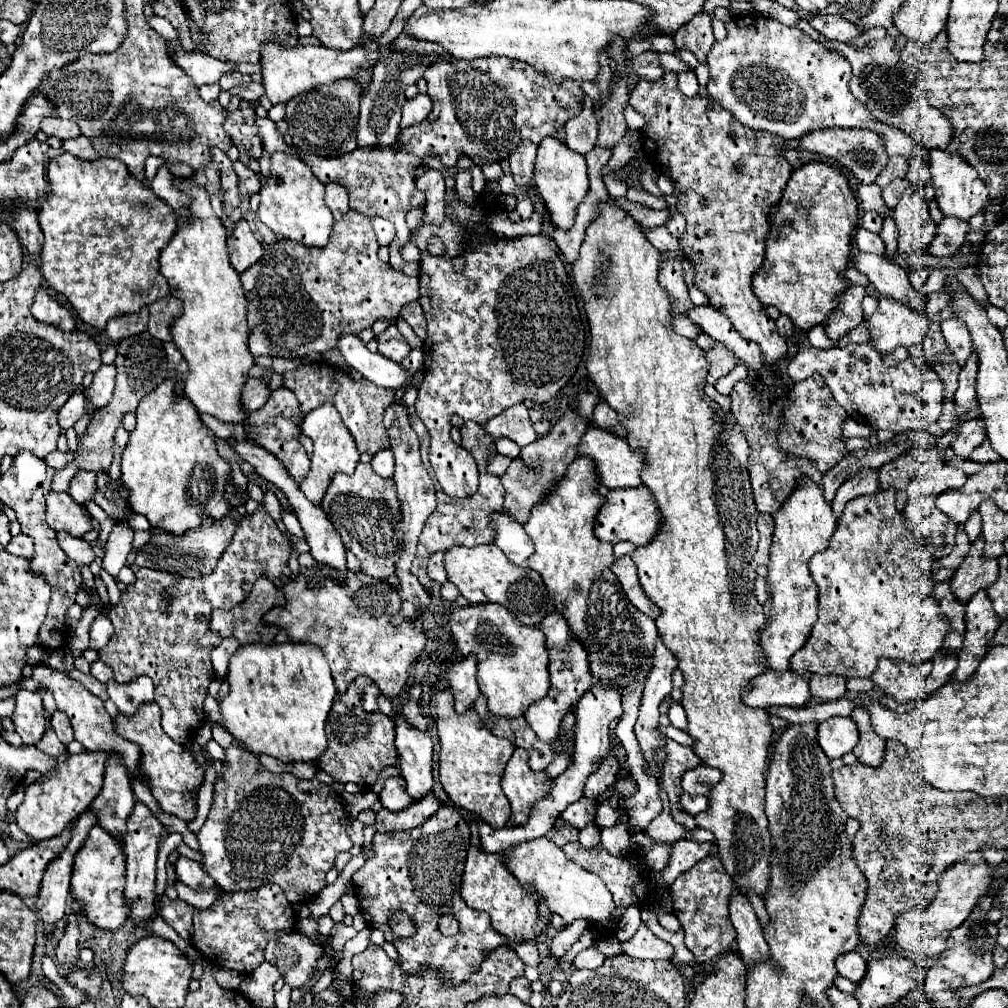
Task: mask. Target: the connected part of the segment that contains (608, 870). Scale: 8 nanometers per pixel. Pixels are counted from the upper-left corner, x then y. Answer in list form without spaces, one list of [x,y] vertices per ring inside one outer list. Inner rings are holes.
[[[577,842],[565,844],[563,852],[569,860],[579,864],[581,868],[585,868],[593,874],[599,874],[599,878],[611,890],[619,914],[623,914],[627,910],[627,906],[631,906],[631,904],[641,904],[637,900],[637,896],[633,894],[633,884],[639,880],[645,880],[645,876],[639,874],[637,870],[633,870],[633,866],[629,864],[627,858],[615,858],[615,856],[607,854],[601,846],[597,846],[593,850],[585,850]]]

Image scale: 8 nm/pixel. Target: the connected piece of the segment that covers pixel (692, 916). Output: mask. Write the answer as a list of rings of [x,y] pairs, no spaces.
[[[719,854],[705,856],[687,872],[675,878],[671,884],[673,912],[683,926],[685,944],[693,952],[695,962],[711,962],[719,954],[727,952],[737,938],[737,932],[729,920],[729,894],[733,890],[733,880],[727,876]]]

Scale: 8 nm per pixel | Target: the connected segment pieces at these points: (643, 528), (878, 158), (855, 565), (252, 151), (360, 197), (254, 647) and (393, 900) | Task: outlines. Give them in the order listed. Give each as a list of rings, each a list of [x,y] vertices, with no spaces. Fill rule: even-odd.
[[[639,486],[639,488],[619,488],[619,490],[611,490],[611,488],[599,488],[599,492],[603,492],[603,496],[607,498],[603,508],[599,510],[599,516],[595,518],[595,536],[601,542],[633,542],[635,546],[645,546],[647,542],[651,542],[659,528],[663,526],[663,516],[659,516],[659,508],[651,496],[651,490],[647,490],[647,486]]]
[[[823,128],[819,132],[811,132],[807,136],[801,136],[797,142],[799,142],[799,150],[815,152],[815,154],[821,154],[821,156],[837,160],[839,164],[849,168],[859,182],[865,182],[865,184],[875,182],[879,172],[889,162],[885,146],[883,146],[883,140],[875,132],[871,132],[871,130],[859,130],[859,128]]]
[[[891,488],[879,490],[871,496],[857,496],[855,500],[849,500],[839,516],[835,534],[829,540],[829,548],[817,552],[809,560],[811,576],[819,586],[819,614],[811,636],[791,658],[791,670],[857,678],[871,676],[881,656],[903,660],[909,664],[931,660],[933,654],[941,650],[943,640],[949,632],[949,624],[947,620],[943,620],[939,602],[933,594],[933,562],[935,558],[917,544],[911,532],[907,532],[903,514],[895,508],[895,492],[891,492]]]
[[[241,102],[237,110],[227,112],[223,128],[233,140],[233,144],[239,148],[239,152],[251,158],[259,158],[263,146],[261,146],[261,136],[255,128],[253,116],[255,116],[255,106],[251,102]]]
[[[491,56],[487,60],[449,60],[449,62],[437,62],[431,64],[423,78],[429,84],[429,96],[433,98],[433,112],[427,120],[421,124],[415,124],[407,130],[401,130],[397,148],[365,148],[365,150],[355,150],[337,158],[325,158],[325,156],[311,156],[309,152],[303,152],[295,146],[291,150],[301,156],[301,160],[307,162],[307,166],[313,170],[313,174],[323,182],[339,182],[347,188],[351,200],[349,206],[351,210],[369,214],[369,216],[381,216],[389,222],[395,224],[395,242],[389,246],[389,264],[401,272],[405,266],[405,260],[399,252],[403,244],[409,240],[409,230],[405,226],[405,214],[412,208],[424,207],[426,198],[423,194],[416,192],[415,178],[419,178],[425,170],[423,158],[429,154],[445,156],[447,154],[447,168],[455,164],[455,160],[463,154],[471,156],[477,164],[483,164],[487,160],[501,160],[509,158],[509,154],[515,150],[515,146],[521,140],[531,140],[539,144],[543,138],[553,136],[557,140],[565,140],[565,122],[581,112],[581,100],[583,100],[583,90],[579,84],[565,80],[563,84],[555,84],[553,80],[547,80],[543,72],[531,68],[529,64],[517,62],[517,60],[507,60],[499,56]]]
[[[247,644],[241,646],[229,660],[229,694],[221,700],[223,726],[233,738],[247,744],[253,754],[269,754],[283,762],[315,762],[327,748],[325,720],[335,702],[337,690],[331,678],[329,664],[315,644]]]
[[[445,804],[419,828],[407,832],[377,832],[373,838],[373,856],[363,868],[353,874],[359,910],[371,928],[385,934],[399,952],[399,966],[403,972],[417,974],[421,966],[441,970],[441,980],[449,986],[463,984],[479,964],[499,946],[507,946],[507,938],[491,928],[489,916],[471,910],[461,898],[461,878],[469,848],[469,820],[455,808]],[[395,910],[403,910],[415,924],[415,934],[409,938],[395,936],[389,918]],[[451,912],[459,922],[459,936],[443,936],[439,932],[439,918]]]

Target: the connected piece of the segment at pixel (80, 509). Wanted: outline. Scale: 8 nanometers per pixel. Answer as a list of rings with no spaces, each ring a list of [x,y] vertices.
[[[51,492],[47,496],[47,524],[53,530],[67,530],[73,536],[83,536],[93,530],[93,518],[87,508],[71,500],[69,492]]]

